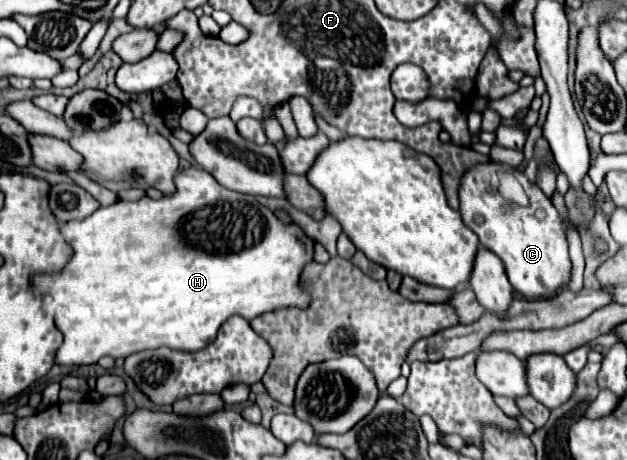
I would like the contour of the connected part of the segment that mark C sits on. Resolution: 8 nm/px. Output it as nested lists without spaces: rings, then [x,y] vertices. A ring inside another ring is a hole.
[[[486,163],[472,167],[460,185],[460,215],[468,229],[472,229],[480,245],[496,253],[504,267],[506,275],[516,293],[526,299],[554,299],[562,287],[568,287],[572,281],[572,261],[568,257],[568,239],[566,229],[562,227],[562,219],[552,205],[552,201],[534,187],[522,171],[514,171],[518,181],[522,183],[530,207],[510,205],[498,191],[498,165]]]

